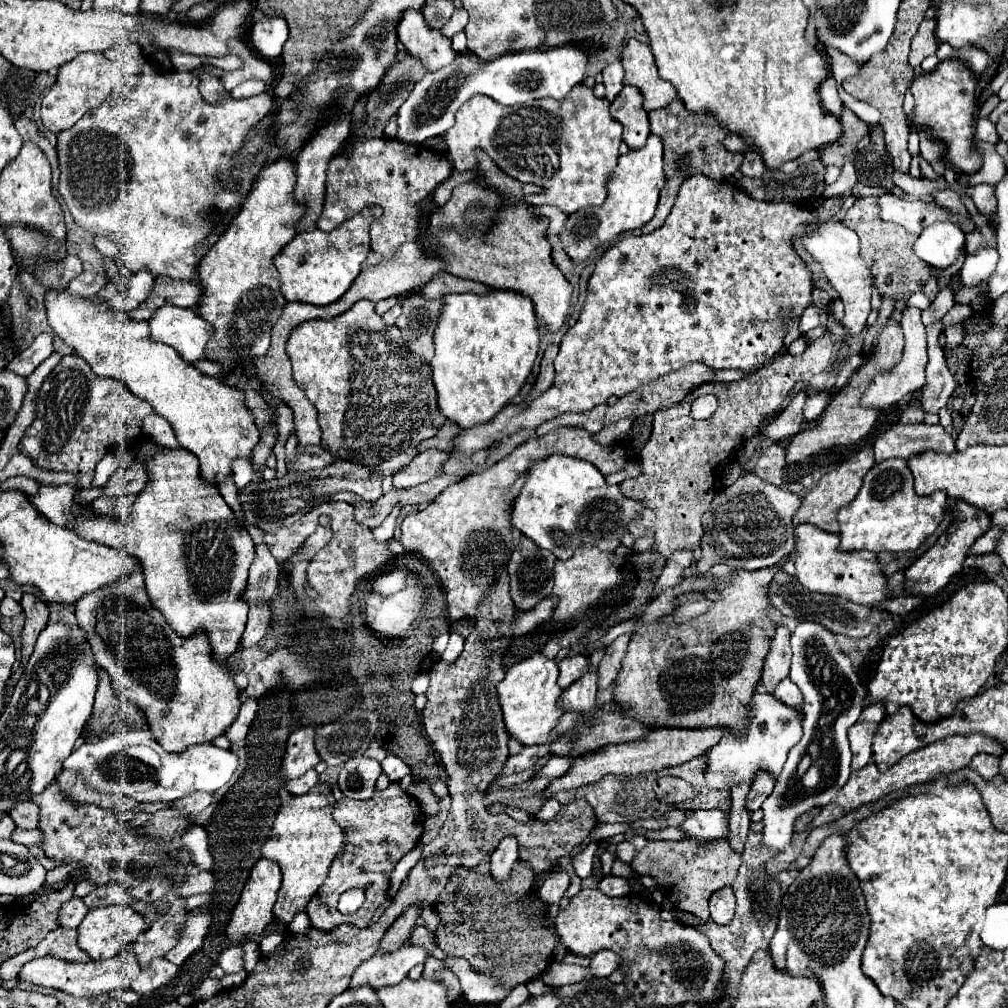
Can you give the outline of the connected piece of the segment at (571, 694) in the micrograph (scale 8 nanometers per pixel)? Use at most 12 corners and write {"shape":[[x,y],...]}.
{"shape":[[598,669],[586,673],[560,697],[564,709],[590,711],[598,691]]}

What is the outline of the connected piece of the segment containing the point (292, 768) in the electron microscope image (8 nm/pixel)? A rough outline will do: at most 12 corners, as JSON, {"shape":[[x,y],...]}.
{"shape":[[298,729],[286,741],[282,779],[302,777],[322,759],[314,729]]}

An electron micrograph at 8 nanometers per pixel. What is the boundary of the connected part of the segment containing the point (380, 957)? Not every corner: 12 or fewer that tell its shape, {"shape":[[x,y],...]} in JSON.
{"shape":[[406,943],[378,951],[354,971],[350,987],[398,985],[426,951]]}

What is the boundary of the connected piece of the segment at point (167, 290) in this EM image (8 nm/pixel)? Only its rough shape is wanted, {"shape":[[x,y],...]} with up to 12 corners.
{"shape":[[160,277],[150,297],[130,313],[148,321],[168,305],[196,307],[202,289],[192,281]]}

